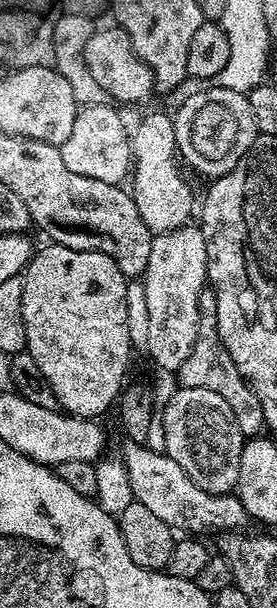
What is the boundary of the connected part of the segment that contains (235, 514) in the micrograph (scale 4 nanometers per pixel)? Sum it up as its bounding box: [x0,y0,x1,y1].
[122,442,250,533]

